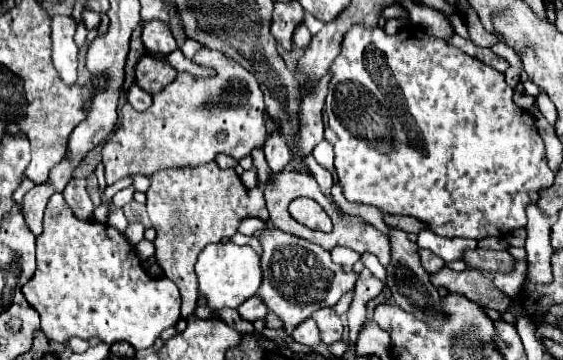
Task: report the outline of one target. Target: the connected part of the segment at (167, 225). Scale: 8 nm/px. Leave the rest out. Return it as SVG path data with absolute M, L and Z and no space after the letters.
M211 161L211 163L207 163L207 165L201 165L201 167L195 167L195 169L163 169L163 171L157 171L157 173L151 177L151 187L147 189L147 213L149 213L149 219L151 219L151 223L153 223L153 229L157 231L157 237L155 237L155 241L153 241L153 243L155 243L155 257L157 257L159 265L165 269L165 275L179 287L181 297L183 297L183 303L181 303L181 319L187 319L187 317L195 311L195 303L197 303L197 297L199 297L199 295L197 295L195 261L197 261L201 249L205 249L205 245L209 245L209 243L219 243L219 241L223 241L225 237L233 237L245 217L257 217L257 219L265 221L265 225L271 227L271 223L269 223L269 213L267 213L265 199L263 199L263 185L257 185L255 189L247 189L247 187L241 183L241 179L237 177L235 169L221 169L215 161Z

